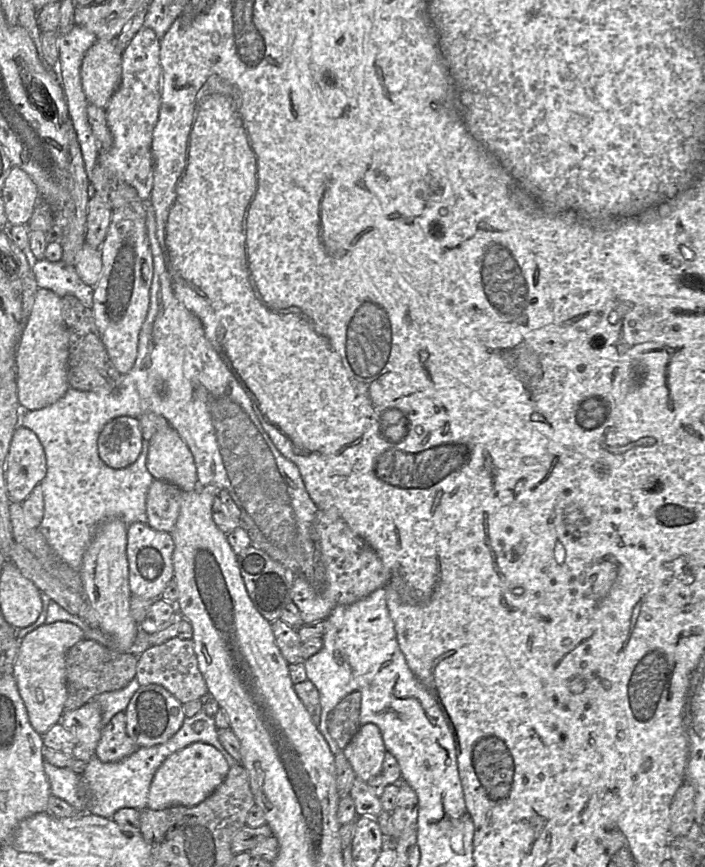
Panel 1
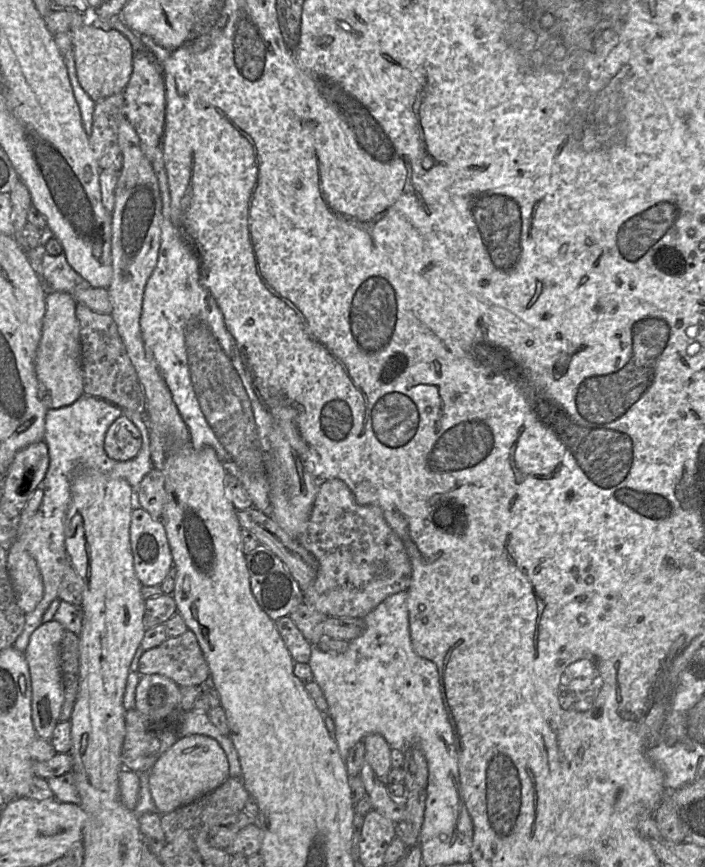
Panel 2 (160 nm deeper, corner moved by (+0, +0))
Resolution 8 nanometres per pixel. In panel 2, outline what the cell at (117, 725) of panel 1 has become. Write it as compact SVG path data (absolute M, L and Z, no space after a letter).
M179 707L163 719L153 719L136 708L128 710L125 715L126 735L121 754L123 768L149 772L160 756L179 739L184 713Z

